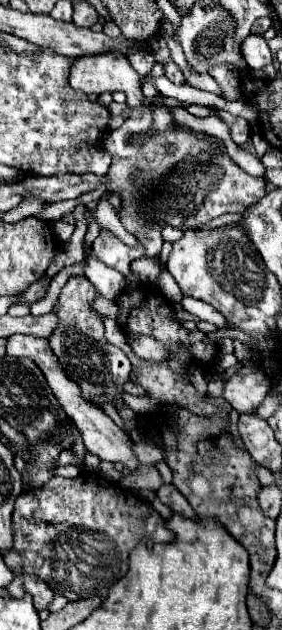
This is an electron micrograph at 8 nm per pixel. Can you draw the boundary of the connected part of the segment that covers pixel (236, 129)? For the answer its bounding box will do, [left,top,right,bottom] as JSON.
[213,109,251,145]

